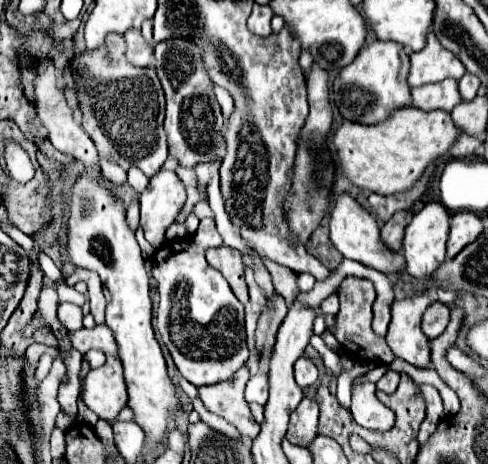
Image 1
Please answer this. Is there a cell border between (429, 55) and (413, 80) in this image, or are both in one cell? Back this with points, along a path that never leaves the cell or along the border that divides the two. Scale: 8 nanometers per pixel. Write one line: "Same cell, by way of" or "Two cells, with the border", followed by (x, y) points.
Same cell, by way of (417, 66)

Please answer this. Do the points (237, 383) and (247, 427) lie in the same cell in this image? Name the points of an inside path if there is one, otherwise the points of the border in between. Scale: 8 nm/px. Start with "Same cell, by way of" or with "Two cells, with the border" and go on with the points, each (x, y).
Same cell, by way of (234, 406)

